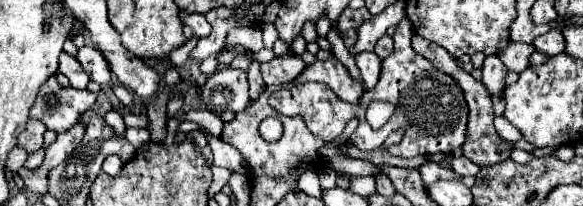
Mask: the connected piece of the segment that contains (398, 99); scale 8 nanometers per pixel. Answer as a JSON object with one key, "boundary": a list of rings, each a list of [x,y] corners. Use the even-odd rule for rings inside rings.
{"boundary":[[[404,17],[396,25],[396,33],[392,37],[394,53],[382,61],[380,81],[376,83],[374,89],[366,89],[362,95],[362,101],[358,105],[362,111],[362,117],[358,117],[360,119],[358,129],[350,137],[350,141],[362,151],[372,151],[372,149],[384,145],[388,135],[398,129],[404,129],[402,141],[398,145],[388,147],[388,151],[396,157],[416,157],[416,155],[426,155],[428,151],[452,153],[454,149],[462,147],[462,143],[464,143],[468,107],[466,107],[462,89],[456,85],[456,81],[452,77],[434,69],[434,65],[430,61],[426,61],[422,55],[418,55],[412,49],[412,45],[410,45],[412,35],[414,35],[412,21],[408,17]],[[372,101],[390,101],[396,107],[396,111],[388,119],[388,123],[376,131],[370,127],[370,123],[364,117],[366,107]]]}

